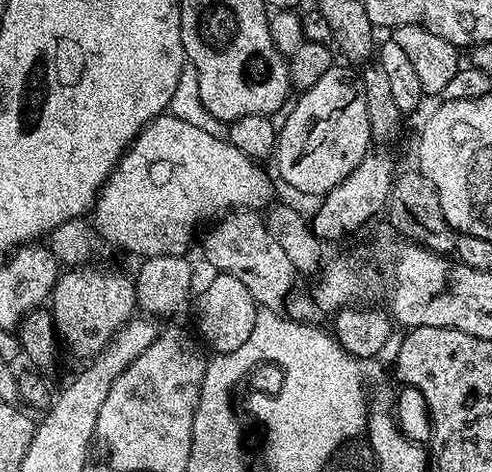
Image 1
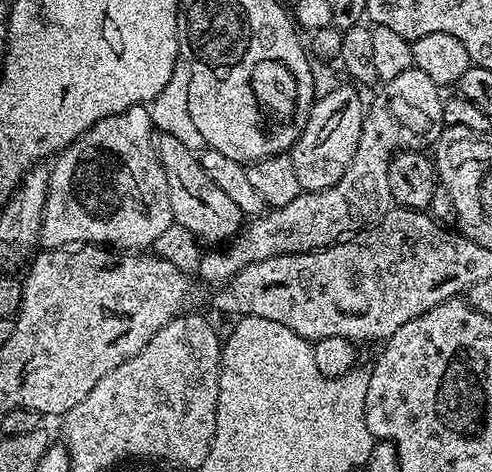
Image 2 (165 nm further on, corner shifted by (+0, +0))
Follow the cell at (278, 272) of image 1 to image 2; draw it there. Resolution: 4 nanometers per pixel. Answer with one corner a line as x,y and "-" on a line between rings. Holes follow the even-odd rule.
160,132
154,143
158,162
166,174
174,223
186,226
190,234
194,234
197,240
208,246
219,246
231,240
240,231
246,217
237,203
210,178
200,164
199,155
189,145
178,142
178,138
174,138
174,134
169,132

